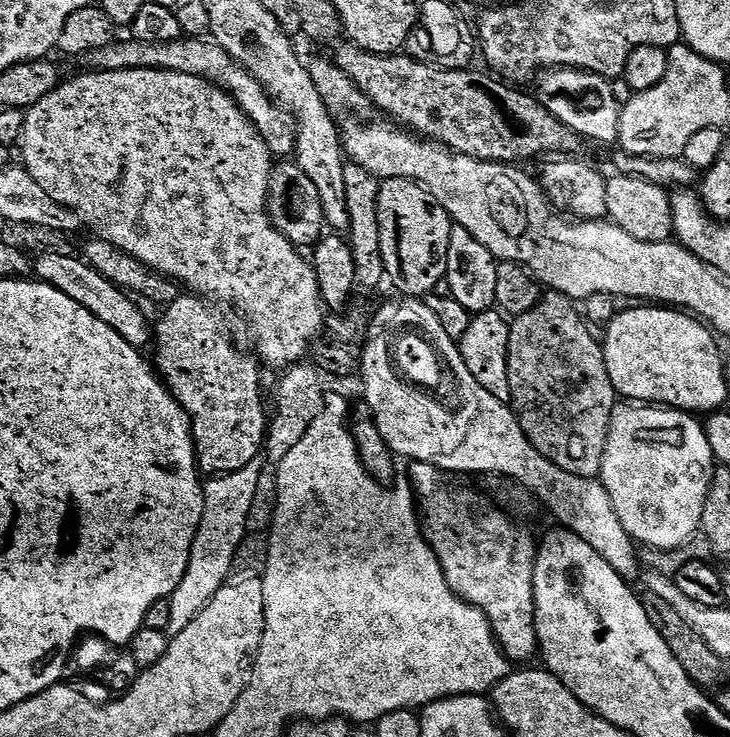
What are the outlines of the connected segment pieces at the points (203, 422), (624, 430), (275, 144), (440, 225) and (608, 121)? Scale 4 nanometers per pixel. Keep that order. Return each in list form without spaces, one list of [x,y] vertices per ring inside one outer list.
[[[181,294],[159,313],[154,324],[154,368],[190,418],[201,473],[214,477],[257,463],[256,455],[261,455],[265,447],[270,420],[266,412],[264,416],[264,400],[260,397],[262,368],[257,357],[243,356],[228,341],[207,306],[195,294]]]
[[[617,403],[598,480],[610,494],[618,522],[637,545],[668,552],[697,535],[713,471],[710,442],[695,415],[667,406]]]
[[[131,38],[123,40],[110,46],[102,46],[102,50],[87,52],[82,58],[83,63],[88,63],[89,69],[106,72],[127,68],[165,68],[171,72],[202,76],[209,84],[223,88],[236,101],[236,105],[247,114],[248,119],[260,131],[260,135],[263,136],[273,157],[288,158],[293,155],[296,143],[295,131],[275,132],[272,129],[276,124],[277,105],[272,103],[272,99],[268,97],[263,86],[241,64],[234,62],[234,58],[230,58],[230,54],[226,54],[226,50],[222,50],[222,46],[218,46],[208,38],[181,38],[165,44],[138,42]]]
[[[394,178],[385,180],[380,186],[381,209],[390,211],[396,215],[396,252],[400,255],[400,276],[404,279],[404,293],[408,298],[424,298],[437,291],[445,283],[448,275],[448,251],[450,250],[450,234],[453,230],[452,217],[446,214],[446,210],[436,201],[434,194],[430,194],[420,184],[412,180]]]
[[[555,68],[542,72],[537,79],[536,97],[546,109],[584,140],[614,144],[620,136],[621,103],[607,77],[576,68]]]

